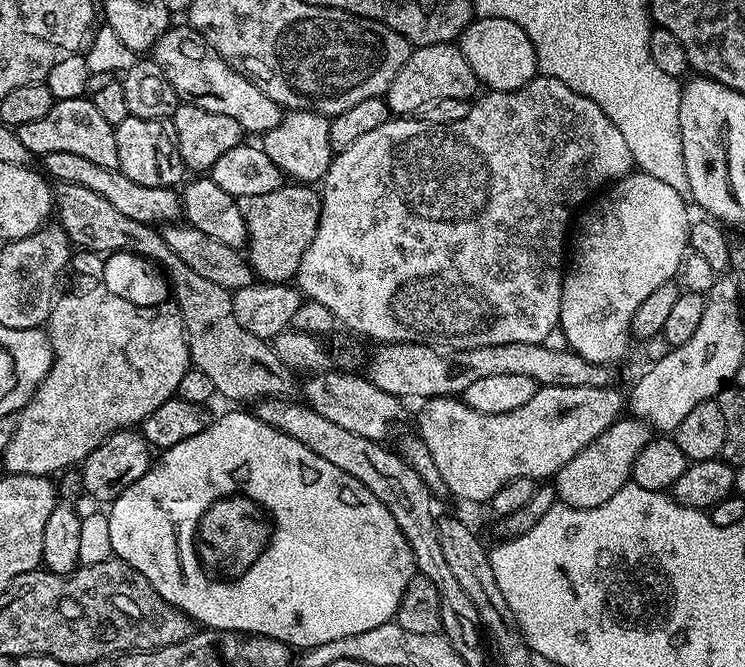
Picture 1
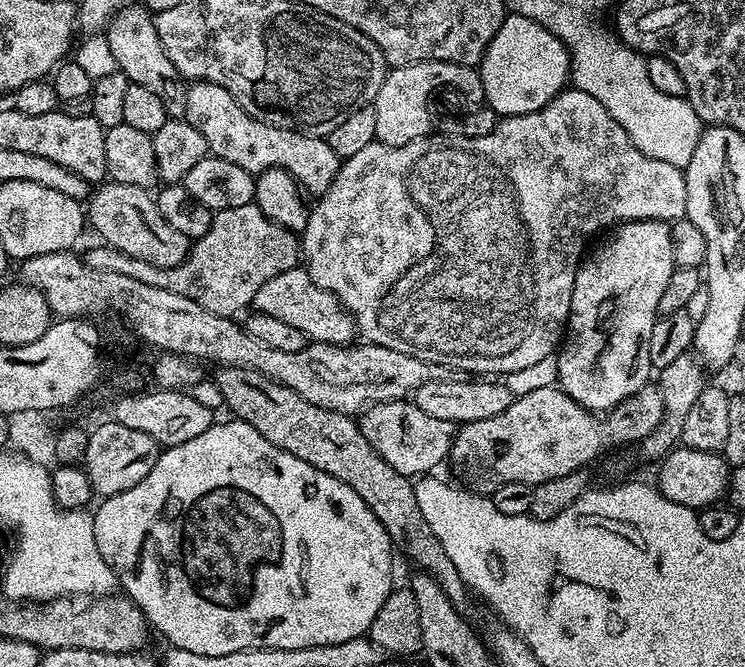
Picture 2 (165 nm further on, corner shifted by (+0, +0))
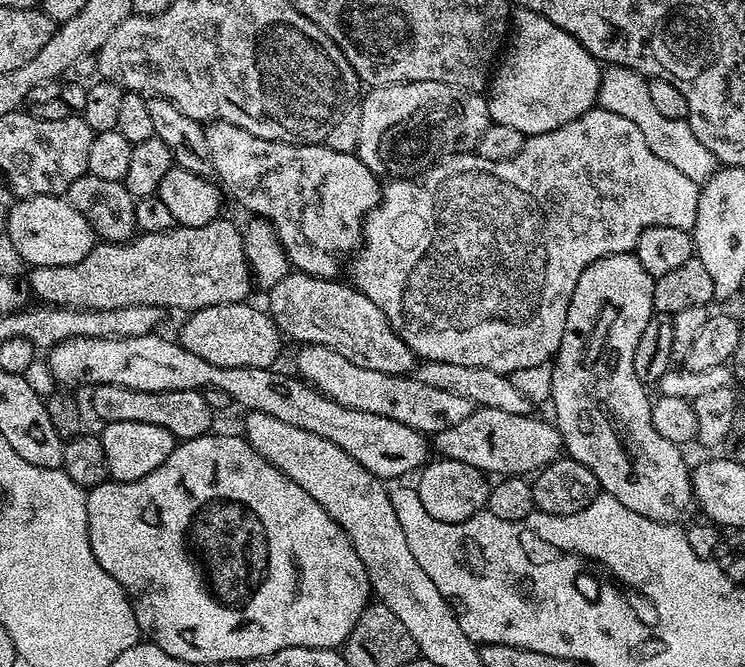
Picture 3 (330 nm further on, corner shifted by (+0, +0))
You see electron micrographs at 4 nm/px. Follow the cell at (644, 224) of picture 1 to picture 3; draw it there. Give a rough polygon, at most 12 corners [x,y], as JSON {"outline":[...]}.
{"outline":[[654,277],[578,278],[552,369],[563,451],[626,510],[693,507],[634,350]]}

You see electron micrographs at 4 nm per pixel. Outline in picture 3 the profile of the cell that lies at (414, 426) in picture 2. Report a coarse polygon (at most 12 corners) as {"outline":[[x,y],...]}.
{"outline":[[476,408],[435,433],[441,457],[500,478],[562,456],[536,414]]}

